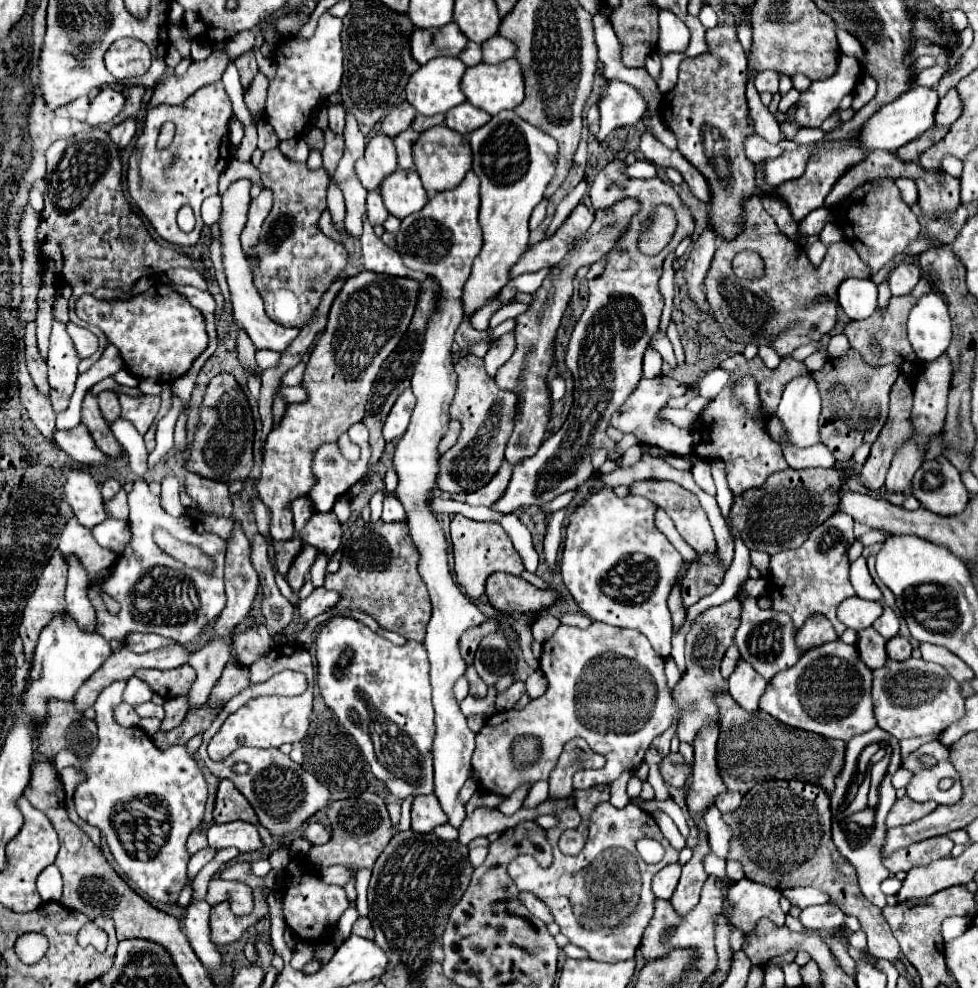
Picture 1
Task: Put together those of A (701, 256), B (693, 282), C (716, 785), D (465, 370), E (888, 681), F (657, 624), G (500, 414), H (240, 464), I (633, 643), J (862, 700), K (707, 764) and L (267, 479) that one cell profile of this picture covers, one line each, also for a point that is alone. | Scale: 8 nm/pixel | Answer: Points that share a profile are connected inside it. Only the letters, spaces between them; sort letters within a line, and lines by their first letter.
A B
C K
D G
E
F
H
I
J
L

